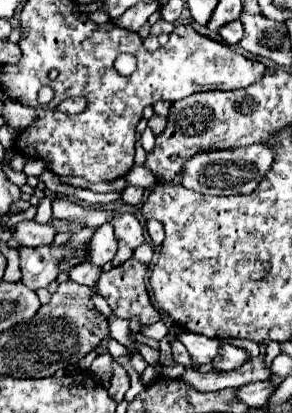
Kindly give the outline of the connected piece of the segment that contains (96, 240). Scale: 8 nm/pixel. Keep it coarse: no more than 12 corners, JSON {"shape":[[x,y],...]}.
{"shape":[[103,224],[87,240],[87,262],[113,260],[117,240]]}

